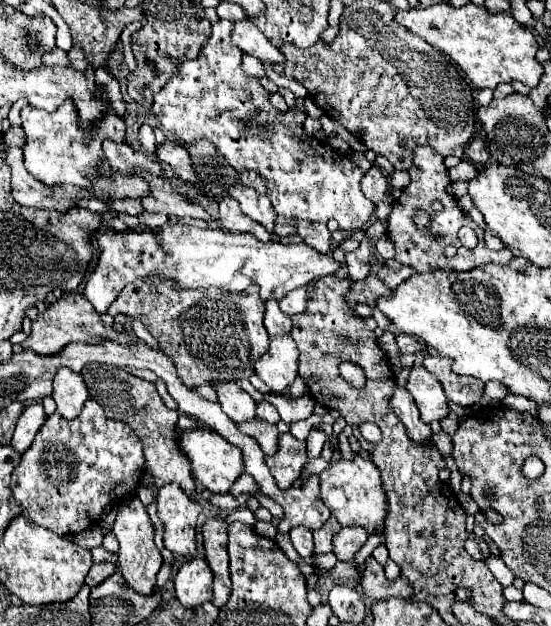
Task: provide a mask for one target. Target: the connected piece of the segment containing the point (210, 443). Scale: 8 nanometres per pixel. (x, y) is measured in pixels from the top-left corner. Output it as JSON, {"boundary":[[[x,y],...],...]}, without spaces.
{"boundary":[[[210,428],[178,430],[178,448],[186,452],[186,458],[192,466],[192,476],[212,492],[228,492],[234,480],[244,472],[242,452],[236,446],[230,446],[220,434],[214,434],[214,430]]]}

